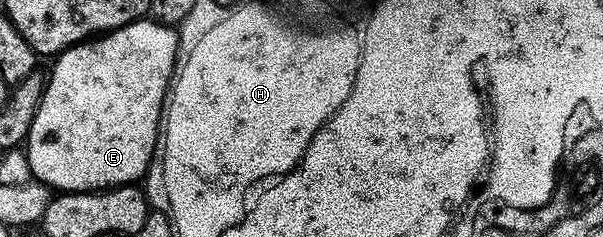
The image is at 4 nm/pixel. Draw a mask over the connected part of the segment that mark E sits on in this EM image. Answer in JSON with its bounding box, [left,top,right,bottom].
[27,17,177,193]

